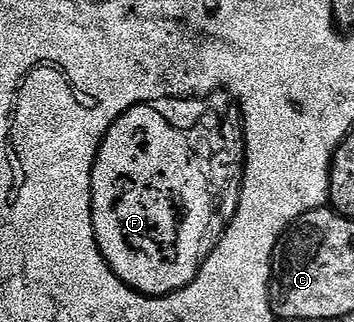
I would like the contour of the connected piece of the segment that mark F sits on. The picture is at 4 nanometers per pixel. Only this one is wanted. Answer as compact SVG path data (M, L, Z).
M188 95L186 97L166 97L163 101L152 101L125 109L110 125L105 139L99 143L99 154L91 169L91 214L97 247L103 260L114 271L119 280L144 297L168 297L178 289L185 288L201 271L213 247L227 232L227 225L234 221L239 199L243 192L243 166L245 146L243 143L243 115L240 106L227 95Z

